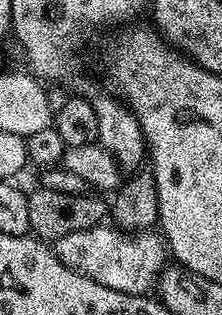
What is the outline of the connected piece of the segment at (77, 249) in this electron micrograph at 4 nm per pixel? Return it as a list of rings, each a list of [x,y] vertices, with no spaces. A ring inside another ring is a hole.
[[[102,225],[80,233],[67,233],[67,237],[52,240],[51,246],[55,257],[67,269],[128,295],[149,295],[167,266],[167,244],[156,230],[126,233],[116,225]]]

